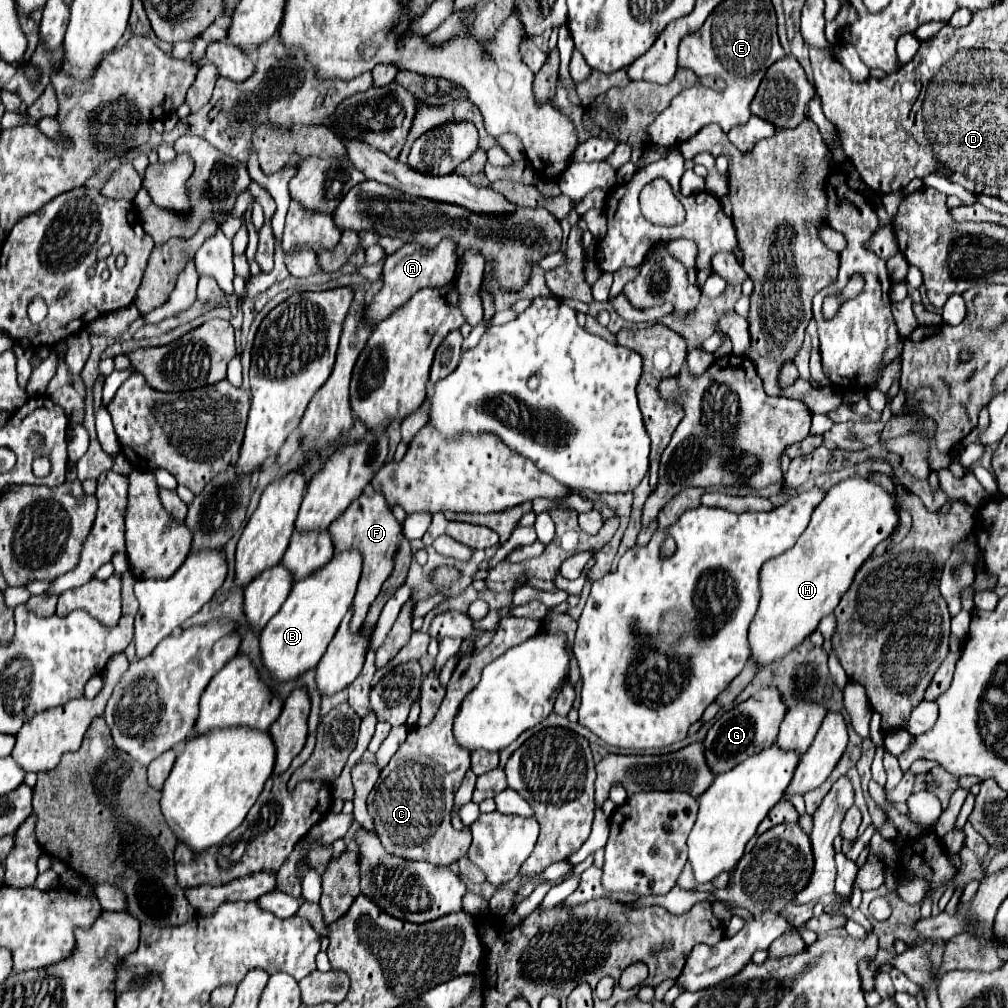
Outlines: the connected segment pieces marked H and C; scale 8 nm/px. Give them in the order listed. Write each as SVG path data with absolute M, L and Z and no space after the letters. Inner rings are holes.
M848 477L830 487L796 545L770 559L760 571L762 599L748 633L752 659L764 667L800 645L818 627L820 619L836 609L860 565L870 559L878 543L894 533L898 521L896 499L878 483Z
M504 617L500 633L496 633L490 645L482 651L470 651L460 657L434 721L428 727L412 729L408 739L382 769L376 787L368 795L368 813L374 817L374 827L388 853L410 861L428 861L432 865L450 865L468 853L470 829L458 831L450 823L454 795L470 769L470 753L456 745L456 737L452 733L456 709L460 709L460 701L464 701L464 697L478 685L480 673L488 663L498 659L506 649L538 635L540 629L542 623L536 619ZM444 821L446 835L440 835L438 829L444 827Z

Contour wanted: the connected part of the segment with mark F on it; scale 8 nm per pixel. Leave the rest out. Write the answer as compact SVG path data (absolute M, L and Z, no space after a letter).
M374 491L372 495L362 493L356 501L352 501L352 505L342 513L342 517L338 521L334 521L330 525L330 535L334 539L336 551L344 551L344 549L358 549L364 557L364 569L362 569L362 577L360 577L360 585L354 597L354 615L350 621L350 629L358 631L364 623L364 617L372 605L372 601L378 597L382 583L390 577L392 569L394 569L394 555L398 551L400 545L400 533L402 533L402 525L396 521L396 517L392 515L388 501L384 497L384 493Z

